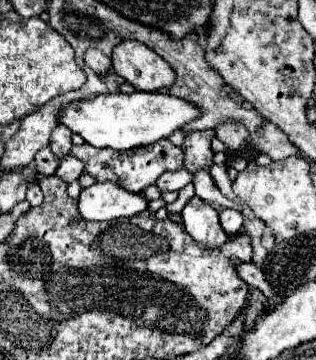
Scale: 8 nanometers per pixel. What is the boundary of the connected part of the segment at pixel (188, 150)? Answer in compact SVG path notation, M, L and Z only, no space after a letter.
M211 129L205 131L193 131L185 133L185 141L181 145L181 151L185 155L185 169L191 173L197 173L205 167L211 167L211 141L215 139L215 133Z

